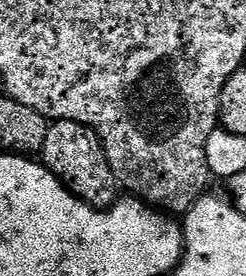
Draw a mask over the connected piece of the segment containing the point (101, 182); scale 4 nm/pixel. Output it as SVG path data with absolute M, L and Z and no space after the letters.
M69 120L49 123L42 163L80 200L95 204L97 208L106 208L116 203L118 185L110 170L110 162L106 158L104 147L91 128Z

